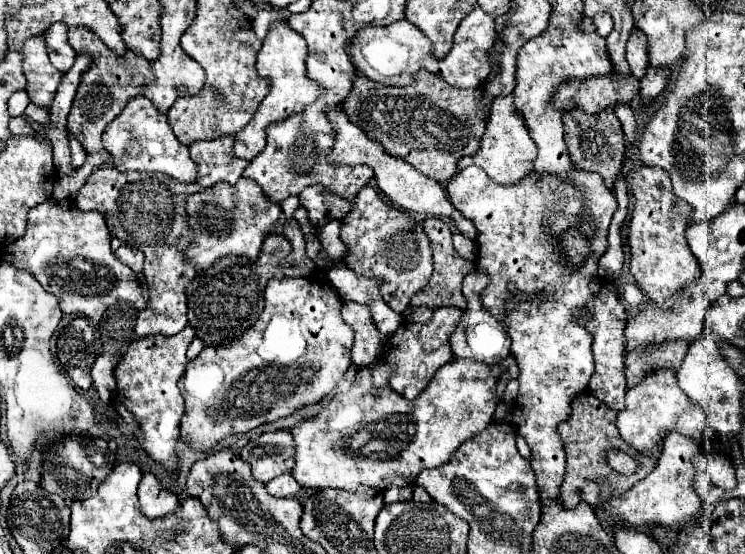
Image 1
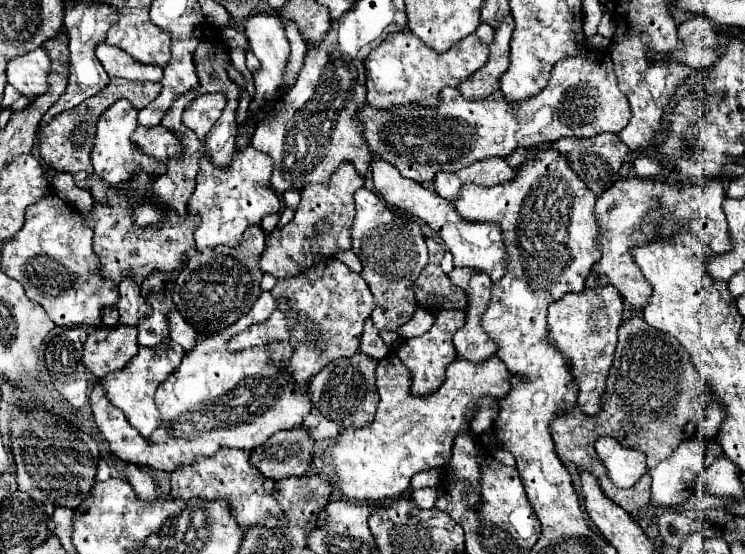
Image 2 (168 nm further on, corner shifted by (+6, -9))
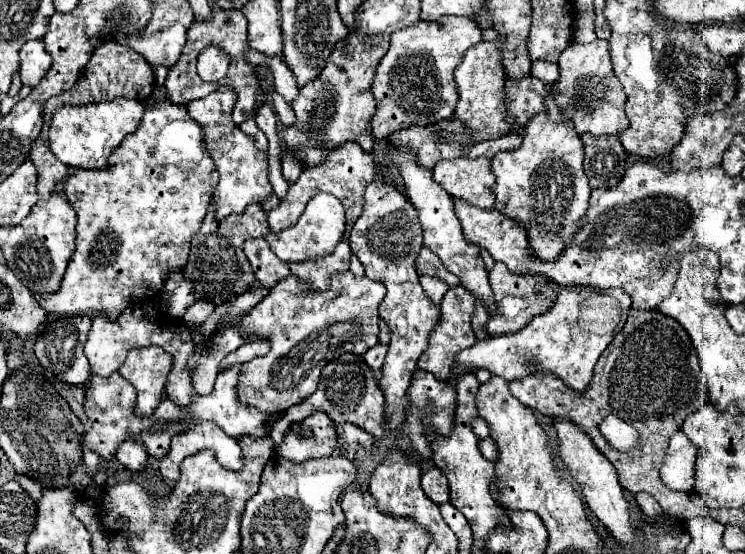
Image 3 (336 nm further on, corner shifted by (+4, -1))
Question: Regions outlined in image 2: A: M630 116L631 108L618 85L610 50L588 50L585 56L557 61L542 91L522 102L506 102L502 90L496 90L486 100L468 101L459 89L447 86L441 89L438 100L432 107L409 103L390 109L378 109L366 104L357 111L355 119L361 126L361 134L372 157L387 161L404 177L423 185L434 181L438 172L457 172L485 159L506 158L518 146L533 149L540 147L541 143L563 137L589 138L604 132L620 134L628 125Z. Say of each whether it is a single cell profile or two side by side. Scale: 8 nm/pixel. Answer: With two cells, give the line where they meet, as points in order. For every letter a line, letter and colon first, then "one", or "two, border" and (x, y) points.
A: one

